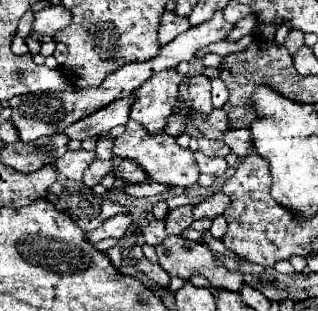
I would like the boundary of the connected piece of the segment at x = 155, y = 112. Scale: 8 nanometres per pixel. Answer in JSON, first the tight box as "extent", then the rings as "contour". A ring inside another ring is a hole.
{"extent":[131,72,185,132],"contour":[[[161,72],[157,76],[153,76],[153,80],[147,80],[141,88],[137,88],[135,94],[135,102],[131,106],[131,118],[139,124],[143,124],[145,128],[149,128],[149,132],[161,132],[167,118],[173,114],[173,106],[177,102],[177,94],[179,94],[179,84],[181,80],[185,80],[181,74],[177,72]]]}

